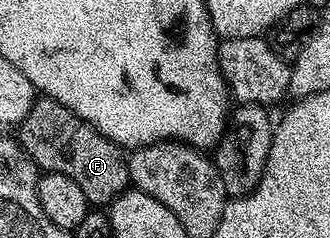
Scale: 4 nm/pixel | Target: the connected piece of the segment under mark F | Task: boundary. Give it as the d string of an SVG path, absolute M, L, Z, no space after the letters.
M36 99L27 117L18 125L17 132L19 143L36 169L65 174L65 178L77 182L88 205L110 205L112 200L128 191L131 175L127 169L128 157L124 149L114 144L108 136L102 136L89 122L73 114L73 110L61 106L61 102Z

